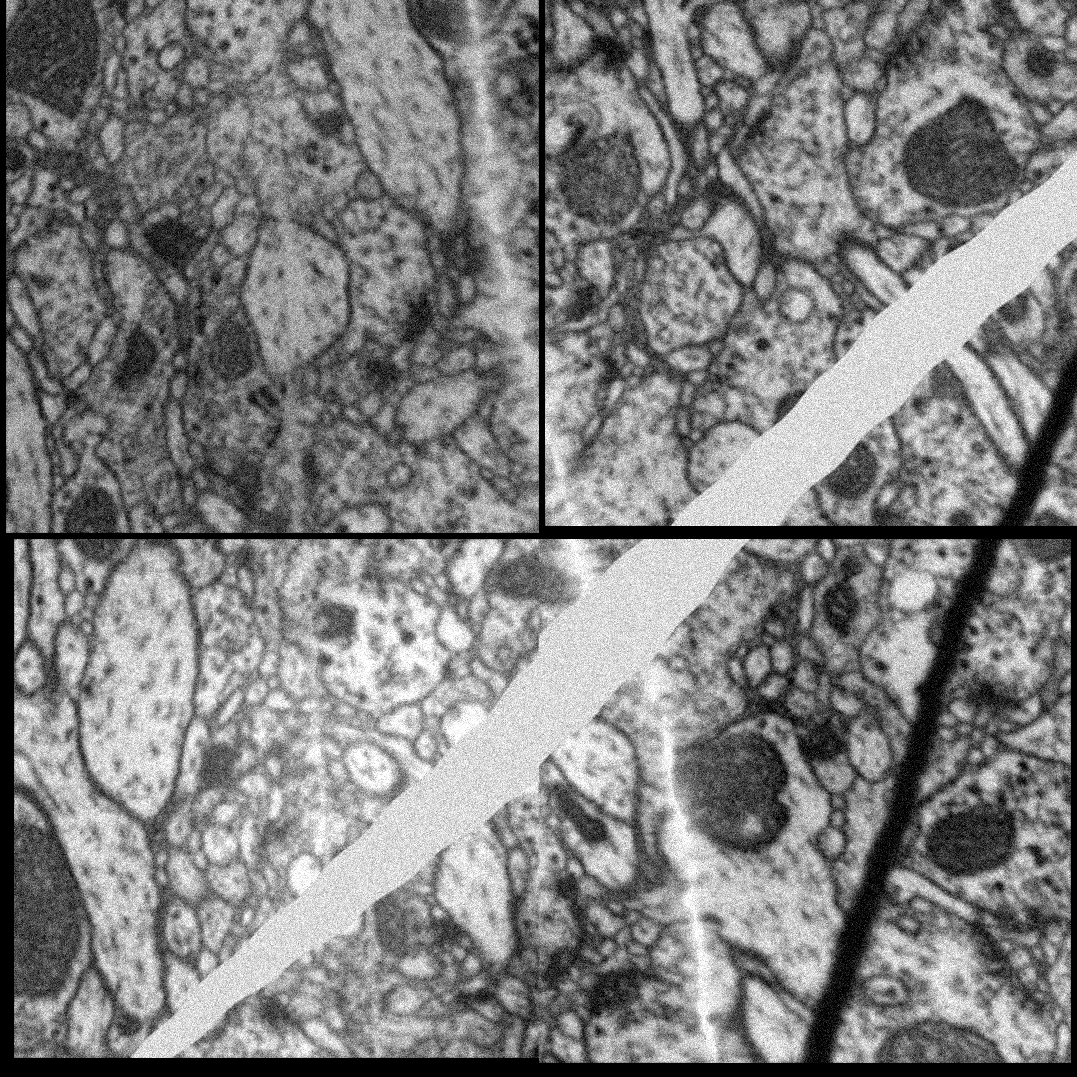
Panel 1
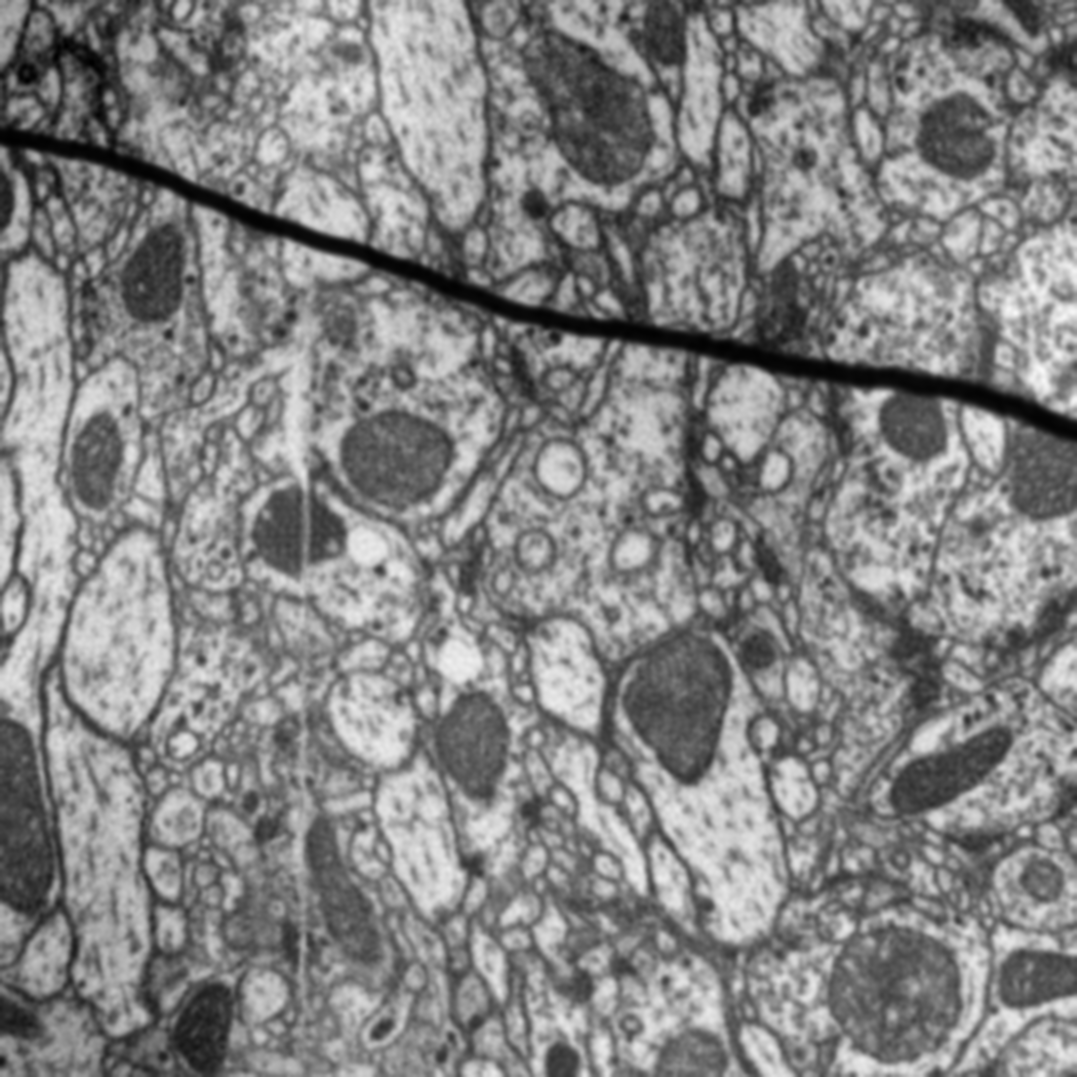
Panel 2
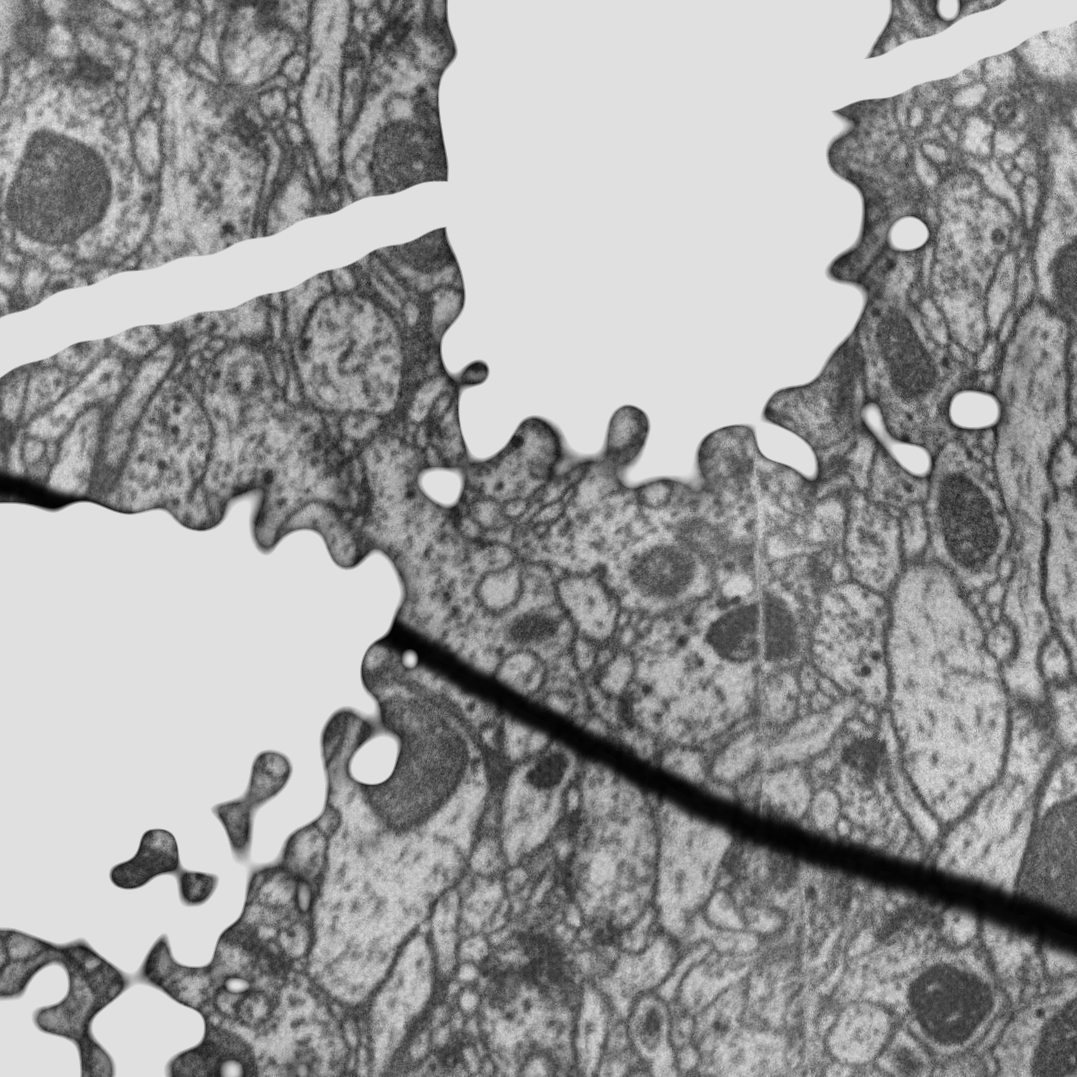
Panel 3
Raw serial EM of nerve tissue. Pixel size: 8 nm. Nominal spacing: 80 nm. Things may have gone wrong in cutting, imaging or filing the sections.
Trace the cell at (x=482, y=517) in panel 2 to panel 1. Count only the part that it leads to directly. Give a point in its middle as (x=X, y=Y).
(x=468, y=571)

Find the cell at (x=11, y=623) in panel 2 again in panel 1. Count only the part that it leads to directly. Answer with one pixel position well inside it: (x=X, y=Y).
(x=28, y=670)

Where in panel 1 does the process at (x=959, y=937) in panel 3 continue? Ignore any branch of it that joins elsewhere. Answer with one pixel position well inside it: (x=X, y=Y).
(x=182, y=985)

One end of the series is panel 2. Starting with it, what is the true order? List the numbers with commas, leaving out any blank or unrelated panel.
2, 3, 1

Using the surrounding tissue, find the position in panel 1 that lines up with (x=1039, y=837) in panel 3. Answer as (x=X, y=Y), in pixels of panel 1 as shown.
(x=57, y=851)

